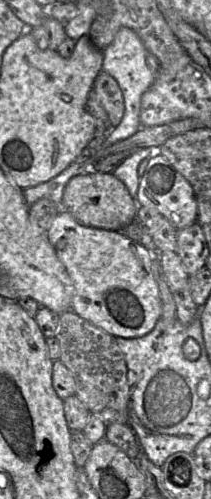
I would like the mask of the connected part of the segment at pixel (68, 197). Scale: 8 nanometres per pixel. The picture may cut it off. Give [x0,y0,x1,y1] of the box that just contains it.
[62,170,138,231]

